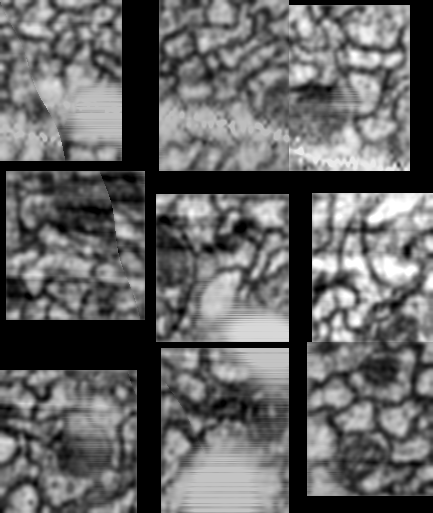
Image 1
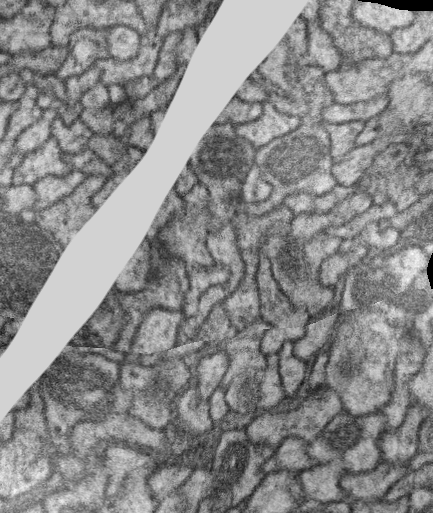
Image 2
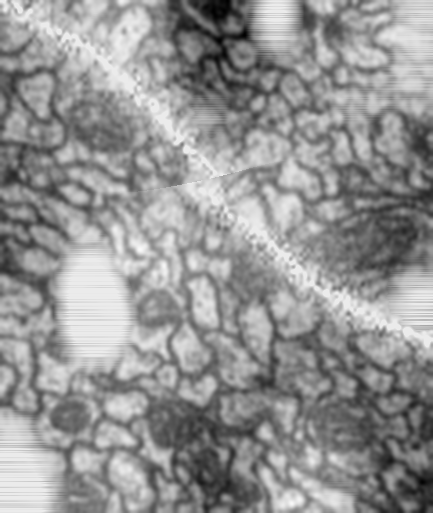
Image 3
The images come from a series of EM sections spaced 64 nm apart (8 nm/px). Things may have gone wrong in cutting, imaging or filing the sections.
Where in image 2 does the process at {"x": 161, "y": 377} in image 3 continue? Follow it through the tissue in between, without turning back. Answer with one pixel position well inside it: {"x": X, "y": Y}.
{"x": 218, "y": 409}

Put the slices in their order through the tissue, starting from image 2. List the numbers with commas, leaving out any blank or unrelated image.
2, 1, 3

